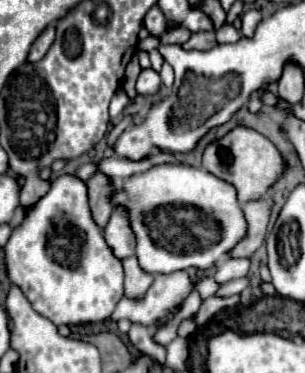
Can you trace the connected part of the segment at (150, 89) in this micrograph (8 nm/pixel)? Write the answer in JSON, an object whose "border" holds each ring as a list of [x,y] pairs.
{"border":[[[144,69],[140,75],[138,75],[138,81],[136,81],[136,93],[138,95],[148,95],[148,93],[156,93],[158,87],[160,87],[162,79],[160,75],[154,71],[154,69]]]}

